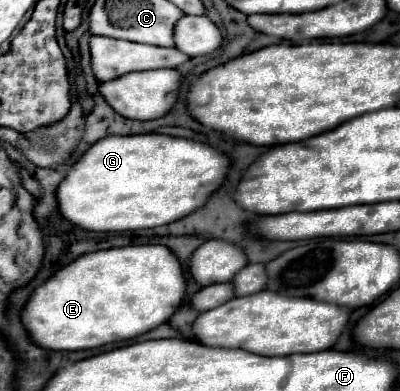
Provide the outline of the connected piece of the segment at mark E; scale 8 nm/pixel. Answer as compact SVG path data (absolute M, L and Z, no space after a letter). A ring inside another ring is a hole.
M138 245L78 257L38 287L22 323L44 349L80 351L140 337L166 323L184 303L186 279L178 257L164 245Z

